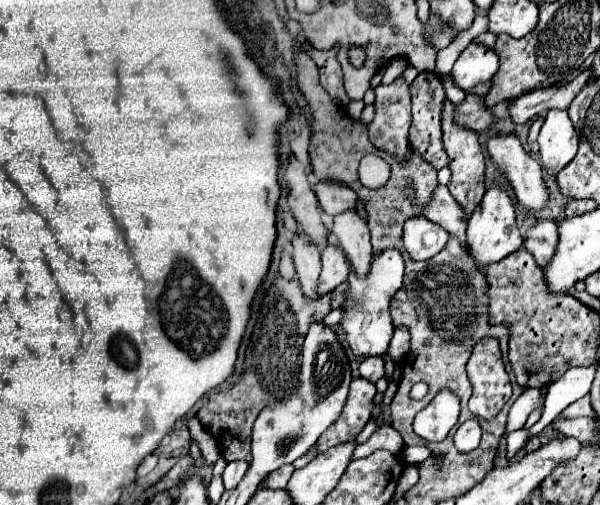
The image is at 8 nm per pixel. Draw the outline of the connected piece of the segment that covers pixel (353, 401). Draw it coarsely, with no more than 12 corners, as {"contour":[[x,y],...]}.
{"contour":[[351,381],[341,417],[317,439],[321,453],[353,441],[373,415],[377,389]]}

